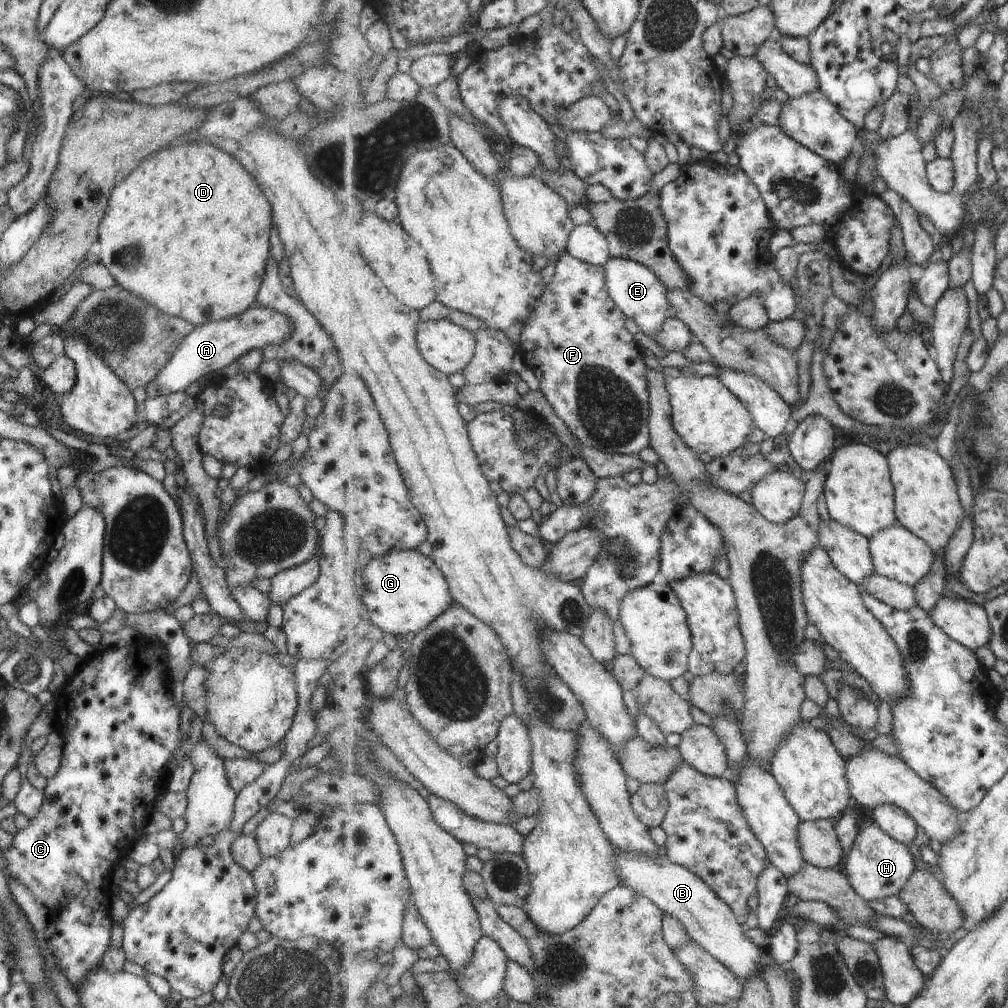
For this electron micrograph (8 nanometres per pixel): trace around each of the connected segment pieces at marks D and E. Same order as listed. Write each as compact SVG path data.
M181 143L180 145L153 151L143 157L140 163L118 182L109 193L104 215L98 224L98 259L103 263L113 280L127 293L142 298L161 313L190 322L193 326L226 319L241 314L255 303L255 294L261 284L261 275L265 270L265 260L269 252L269 226L271 226L269 202L263 192L255 188L255 180L243 170L243 166L230 154L209 143Z
M609 257L603 267L608 290L618 307L623 314L634 320L645 336L654 340L655 333L666 318L672 315L668 303L668 290L662 279L644 264L621 257Z

